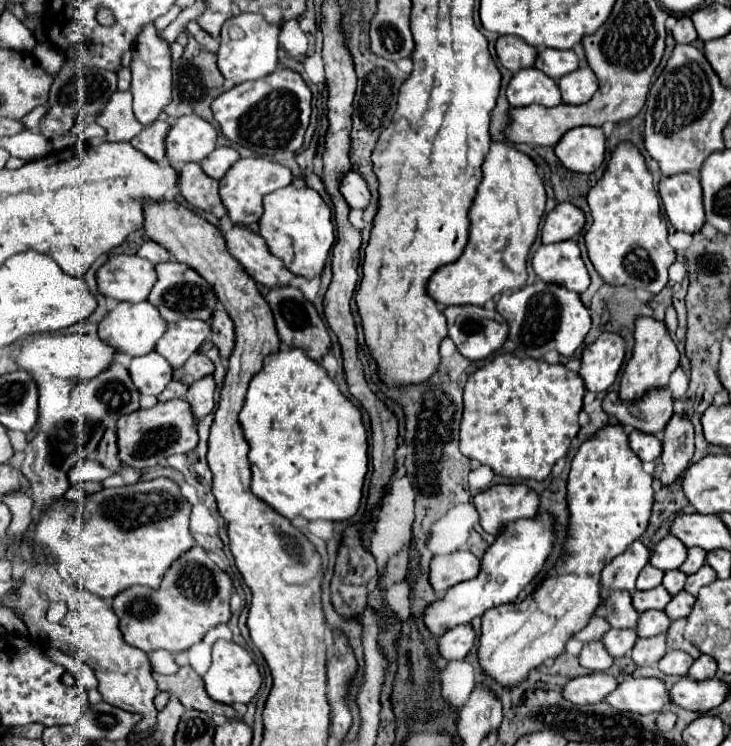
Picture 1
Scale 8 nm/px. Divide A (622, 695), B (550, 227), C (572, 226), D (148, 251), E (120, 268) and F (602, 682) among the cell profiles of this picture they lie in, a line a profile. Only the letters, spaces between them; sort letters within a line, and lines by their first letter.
A
B C
D
E
F

